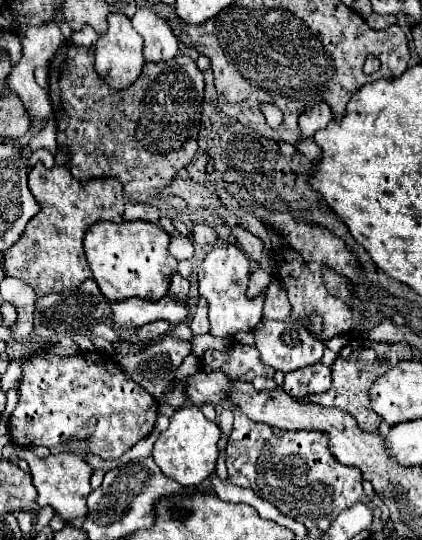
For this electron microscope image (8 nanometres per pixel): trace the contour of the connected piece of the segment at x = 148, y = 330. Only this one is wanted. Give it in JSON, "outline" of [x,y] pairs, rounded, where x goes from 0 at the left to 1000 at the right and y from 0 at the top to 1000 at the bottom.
{"outline":[[[365,594],[365,598],[346,598],[336,606],[327,606],[327,628],[332,631],[351,631],[351,628],[379,628],[398,617],[403,598],[398,594]]]}

